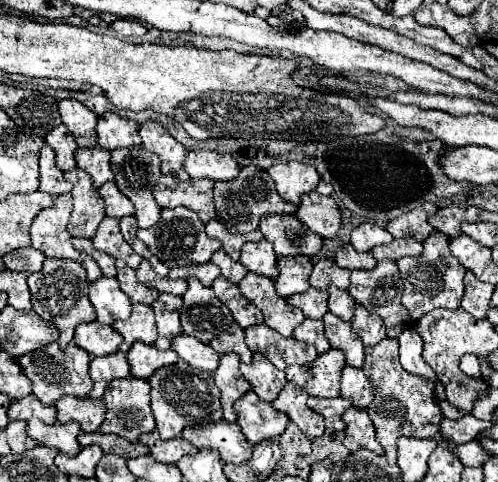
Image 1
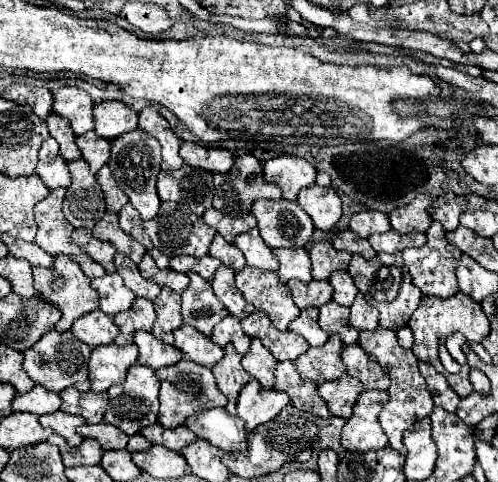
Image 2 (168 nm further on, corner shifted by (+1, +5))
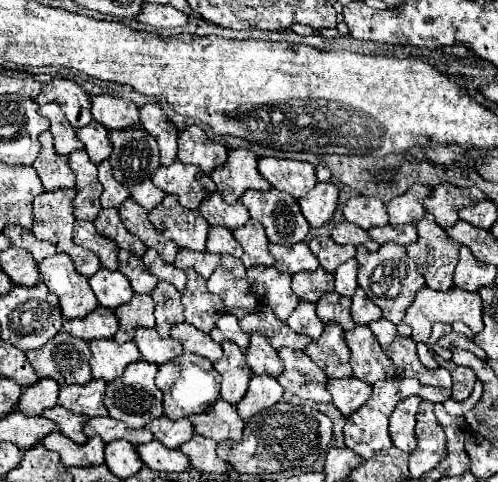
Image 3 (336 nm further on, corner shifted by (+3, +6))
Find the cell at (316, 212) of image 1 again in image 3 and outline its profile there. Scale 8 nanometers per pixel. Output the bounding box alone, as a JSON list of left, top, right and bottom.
[299,182,339,228]

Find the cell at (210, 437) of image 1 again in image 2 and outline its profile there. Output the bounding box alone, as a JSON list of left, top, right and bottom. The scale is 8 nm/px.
[185,409,247,451]

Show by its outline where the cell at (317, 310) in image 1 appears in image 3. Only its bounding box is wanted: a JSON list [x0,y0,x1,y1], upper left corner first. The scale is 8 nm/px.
[293,268,333,302]

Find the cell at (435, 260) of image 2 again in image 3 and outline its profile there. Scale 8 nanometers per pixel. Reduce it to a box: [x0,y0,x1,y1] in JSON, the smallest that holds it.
[407,214,459,290]

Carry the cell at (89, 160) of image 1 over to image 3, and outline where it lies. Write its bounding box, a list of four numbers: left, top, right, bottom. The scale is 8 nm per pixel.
[77,120,111,164]

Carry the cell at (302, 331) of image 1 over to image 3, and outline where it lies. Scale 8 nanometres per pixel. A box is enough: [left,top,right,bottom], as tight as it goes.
[287,302,323,340]

